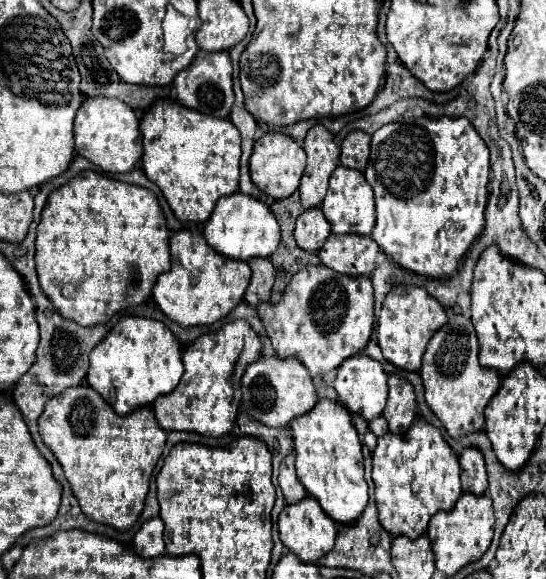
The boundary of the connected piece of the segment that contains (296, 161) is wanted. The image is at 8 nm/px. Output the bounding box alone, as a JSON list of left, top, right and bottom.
[249,133,305,199]

